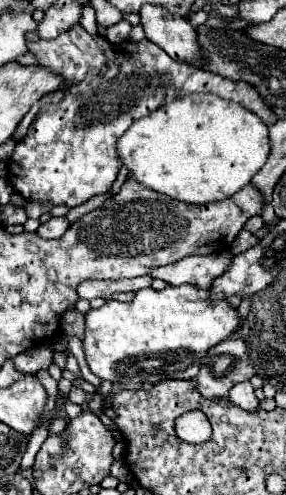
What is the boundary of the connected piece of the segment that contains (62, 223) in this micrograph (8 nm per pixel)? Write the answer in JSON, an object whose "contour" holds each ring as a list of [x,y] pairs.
{"contour":[[[50,218],[46,224],[40,224],[36,234],[40,238],[50,240],[50,238],[60,238],[68,228],[70,228],[70,224],[66,222],[66,218]]]}

